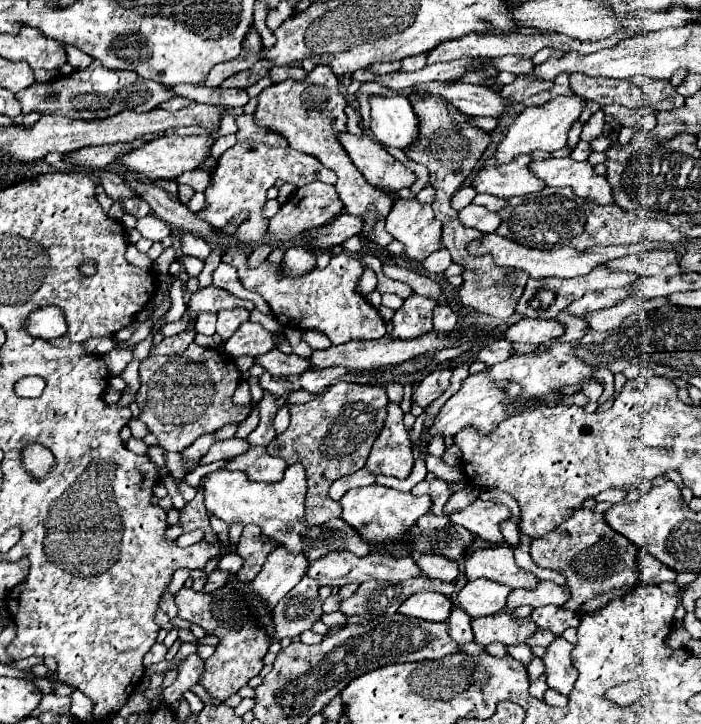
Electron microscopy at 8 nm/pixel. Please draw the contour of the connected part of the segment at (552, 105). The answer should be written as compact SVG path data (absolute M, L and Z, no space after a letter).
M573 94L573 96L557 96L551 102L547 102L545 106L531 106L525 108L515 122L509 126L509 132L505 136L505 140L499 144L499 148L495 150L493 158L497 164L507 164L513 158L521 156L521 154L531 154L535 150L543 150L543 152L555 152L559 148L563 148L567 144L567 132L571 128L571 124L579 118L583 108L583 98Z

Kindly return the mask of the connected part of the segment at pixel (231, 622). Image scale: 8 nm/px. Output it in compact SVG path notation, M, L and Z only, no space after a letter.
M225 584L223 588L215 592L195 592L191 588L181 588L181 592L175 596L179 618L187 622L199 624L207 634L215 634L219 638L217 650L211 658L205 660L205 672L199 684L219 700L227 700L239 688L247 686L247 682L257 676L263 668L263 656L267 654L271 646L271 636L267 630L259 624L259 620L251 614L249 604L239 588L235 584Z

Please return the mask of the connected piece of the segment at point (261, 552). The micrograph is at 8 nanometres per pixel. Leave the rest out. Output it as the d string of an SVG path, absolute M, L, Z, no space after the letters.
M245 526L237 548L239 556L243 558L243 568L237 572L237 578L243 582L251 582L259 574L271 550L275 550L275 542L263 542L259 526Z

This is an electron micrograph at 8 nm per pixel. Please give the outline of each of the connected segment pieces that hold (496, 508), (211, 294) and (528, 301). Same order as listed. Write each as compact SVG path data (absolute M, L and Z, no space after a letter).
M475 500L471 506L467 506L461 512L451 514L449 518L451 518L451 522L473 532L473 536L479 536L491 544L503 544L505 538L499 530L499 524L509 520L511 512L507 506Z
M209 286L209 288L197 290L195 294L191 294L191 300L189 300L189 304L187 304L185 314L183 314L177 322L165 324L165 326L161 328L161 332L163 332L163 336L181 334L181 332L185 332L185 330L195 322L195 318L197 318L201 312L217 314L217 312L223 310L223 308L225 308L225 310L229 310L229 308L247 308L247 310L253 310L255 304L249 302L249 300L235 298L235 296L229 294L227 290Z
M599 266L591 274L575 276L575 278L541 278L541 280L529 278L527 288L525 288L523 296L519 298L519 304L517 304L515 312L523 314L523 316L531 316L531 318L557 318L557 314L567 304L571 304L573 300L579 300L587 292L605 290L605 288L623 288L623 286L631 286L635 280L637 280L635 274L613 272L613 270L607 270L607 266Z

